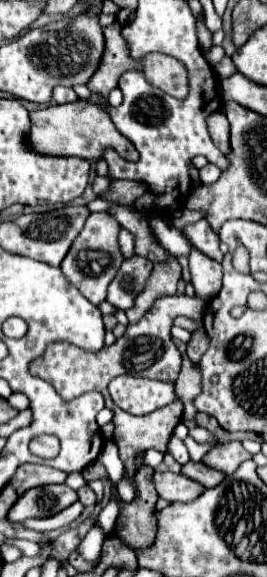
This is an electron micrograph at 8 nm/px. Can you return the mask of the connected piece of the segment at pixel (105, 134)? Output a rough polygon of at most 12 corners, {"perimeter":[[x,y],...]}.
{"perimeter":[[87,101],[31,111],[39,153],[139,161],[107,111]]}

